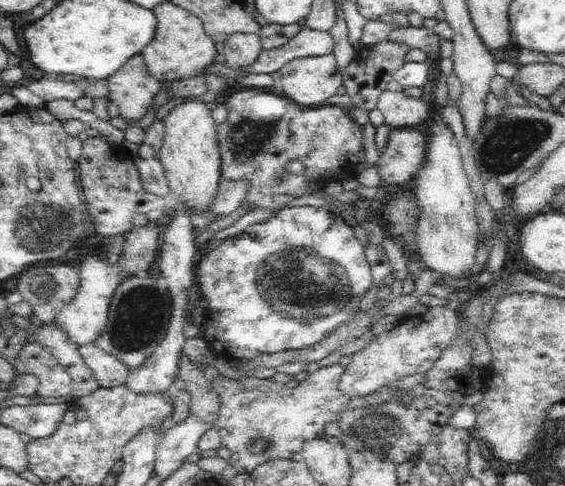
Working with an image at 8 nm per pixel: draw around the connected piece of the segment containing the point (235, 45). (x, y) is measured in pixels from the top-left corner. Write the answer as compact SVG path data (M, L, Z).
M239 32L223 41L226 65L234 69L245 69L257 61L259 52L264 48L257 34Z

